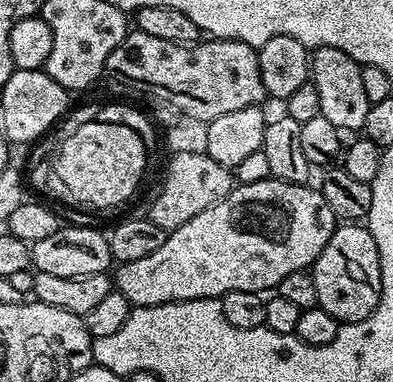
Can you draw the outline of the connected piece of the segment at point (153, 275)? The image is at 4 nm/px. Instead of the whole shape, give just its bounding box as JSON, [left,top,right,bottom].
[114,178,338,307]

